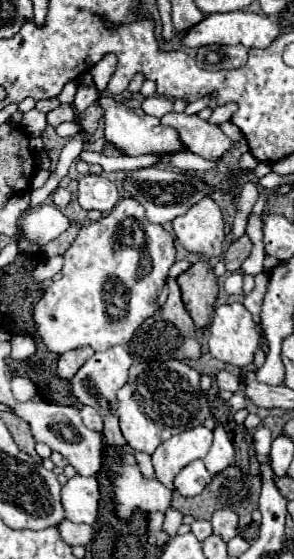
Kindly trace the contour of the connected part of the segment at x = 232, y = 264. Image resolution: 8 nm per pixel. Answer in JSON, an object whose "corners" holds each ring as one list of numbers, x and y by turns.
{"corners":[[243,235,235,243,231,243,227,253,223,255,223,263,225,263,227,271,239,271,241,263,249,257,251,249,253,249,253,243,251,243,251,239,247,235]]}

